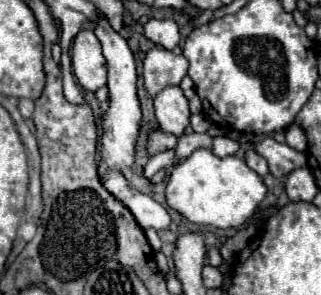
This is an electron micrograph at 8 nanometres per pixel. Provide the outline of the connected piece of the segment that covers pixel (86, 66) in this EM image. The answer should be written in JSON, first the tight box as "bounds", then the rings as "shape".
{"bounds":[72,30,106,92],"shape":[[[82,30],[76,36],[72,50],[72,70],[78,84],[88,92],[96,92],[98,88],[106,86],[106,64],[100,42],[92,30]]]}

